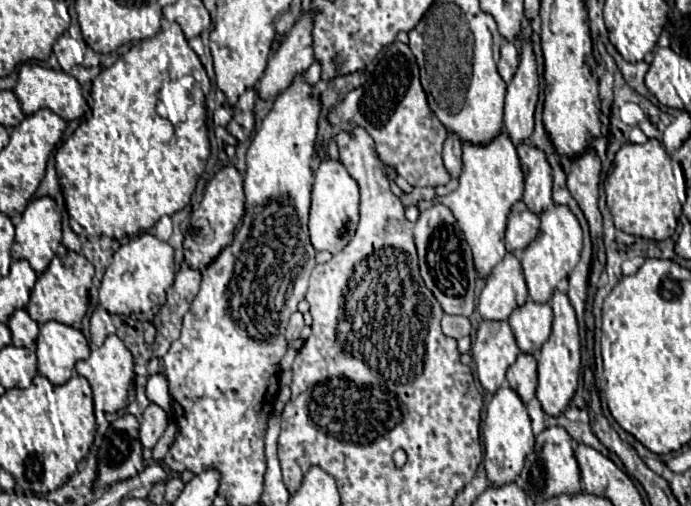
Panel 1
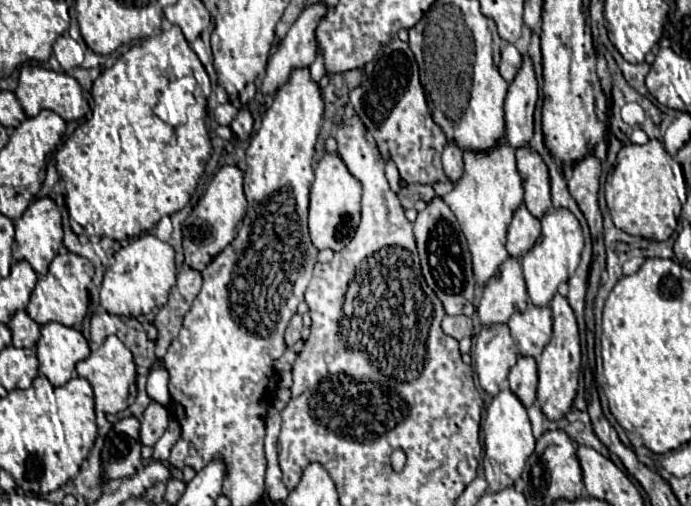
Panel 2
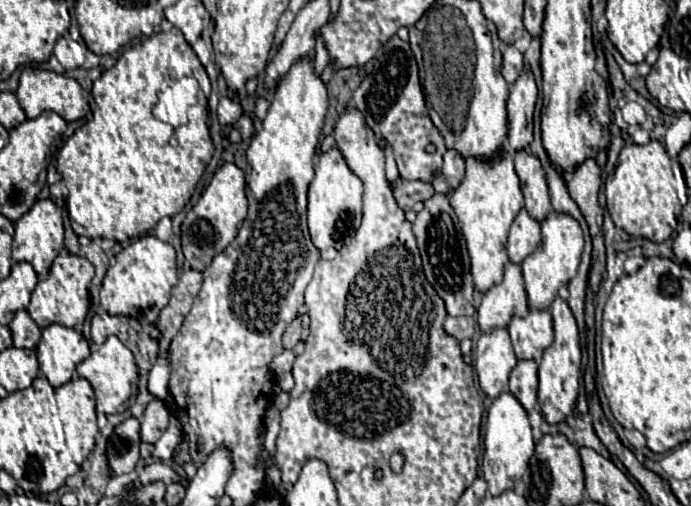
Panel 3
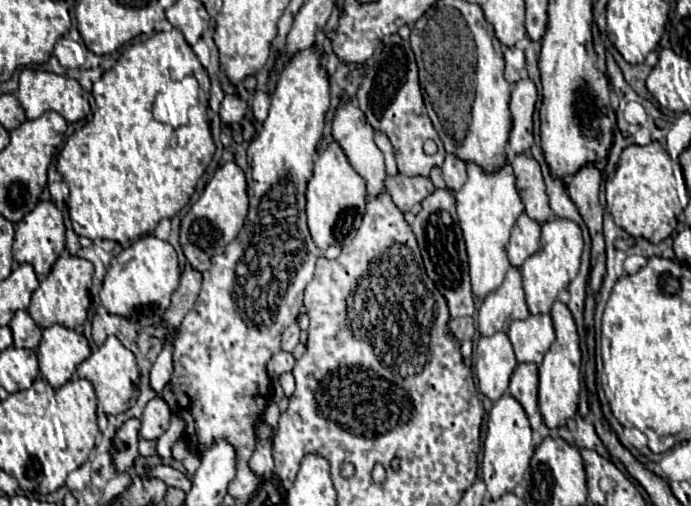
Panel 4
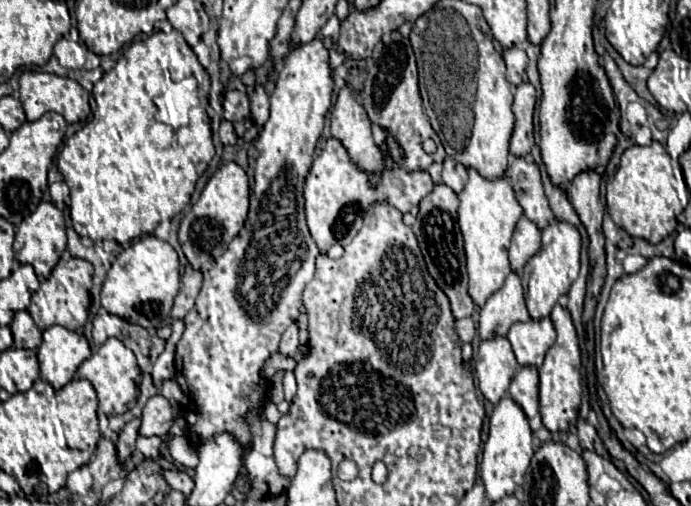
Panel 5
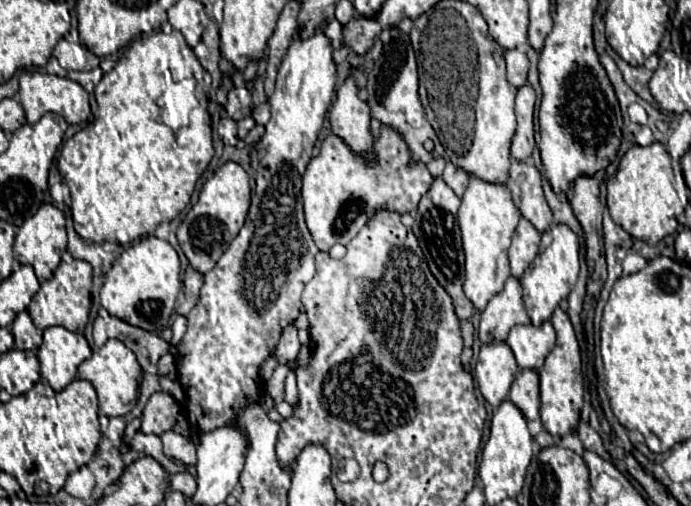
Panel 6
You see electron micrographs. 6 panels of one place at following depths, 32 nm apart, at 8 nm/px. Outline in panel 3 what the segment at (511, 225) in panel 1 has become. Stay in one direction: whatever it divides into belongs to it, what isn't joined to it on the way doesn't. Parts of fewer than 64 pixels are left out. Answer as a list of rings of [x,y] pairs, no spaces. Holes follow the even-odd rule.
[[[522,208],[514,218],[508,234],[508,256],[512,262],[520,264],[520,260],[524,260],[524,256],[528,256],[528,252],[532,252],[536,244],[540,244],[540,222],[534,220],[526,212],[526,208]]]

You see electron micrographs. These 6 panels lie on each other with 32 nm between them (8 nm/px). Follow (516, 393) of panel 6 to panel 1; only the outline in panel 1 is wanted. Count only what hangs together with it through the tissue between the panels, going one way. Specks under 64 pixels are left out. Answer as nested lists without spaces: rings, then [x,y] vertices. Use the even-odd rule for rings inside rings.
[[[520,352],[516,362],[508,368],[506,372],[506,378],[508,378],[508,384],[512,390],[518,392],[518,396],[528,402],[530,398],[534,398],[534,392],[536,392],[536,358],[532,354],[526,354],[526,352]]]

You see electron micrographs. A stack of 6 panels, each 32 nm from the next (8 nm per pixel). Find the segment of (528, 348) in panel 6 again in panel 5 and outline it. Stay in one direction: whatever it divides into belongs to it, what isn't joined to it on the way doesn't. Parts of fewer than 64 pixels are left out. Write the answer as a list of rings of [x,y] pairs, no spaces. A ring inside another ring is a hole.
[[[548,316],[540,318],[540,320],[530,318],[528,322],[512,324],[512,328],[508,332],[508,340],[512,344],[512,350],[514,350],[520,366],[532,364],[532,366],[540,368],[548,348],[556,340],[556,332],[554,332],[552,320]]]

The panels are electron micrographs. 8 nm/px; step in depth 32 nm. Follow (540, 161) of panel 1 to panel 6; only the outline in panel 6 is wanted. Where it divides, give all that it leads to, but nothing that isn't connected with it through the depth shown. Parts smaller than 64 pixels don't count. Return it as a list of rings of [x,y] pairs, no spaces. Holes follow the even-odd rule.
[[[512,160],[508,176],[508,188],[522,216],[530,220],[538,232],[544,232],[544,228],[552,224],[552,210],[544,198],[538,168],[522,160]]]

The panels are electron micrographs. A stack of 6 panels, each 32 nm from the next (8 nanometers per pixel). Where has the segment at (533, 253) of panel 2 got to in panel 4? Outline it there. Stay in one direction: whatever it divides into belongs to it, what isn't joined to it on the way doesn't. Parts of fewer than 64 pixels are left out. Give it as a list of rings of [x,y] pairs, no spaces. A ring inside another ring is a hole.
[[[550,216],[550,220],[542,224],[542,238],[544,240],[538,252],[534,252],[522,264],[522,280],[524,280],[524,292],[530,312],[550,312],[554,300],[558,298],[558,292],[576,278],[580,268],[580,254],[584,246],[580,226],[560,216]]]

